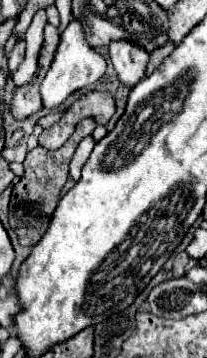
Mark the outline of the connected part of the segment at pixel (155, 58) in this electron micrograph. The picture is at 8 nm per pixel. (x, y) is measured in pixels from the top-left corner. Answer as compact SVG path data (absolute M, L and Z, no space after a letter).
M169 42L169 44L165 44L165 46L161 46L161 48L157 48L157 50L153 50L151 54L149 54L149 64L147 64L147 70L145 70L145 76L149 76L171 52L173 52L173 44Z

